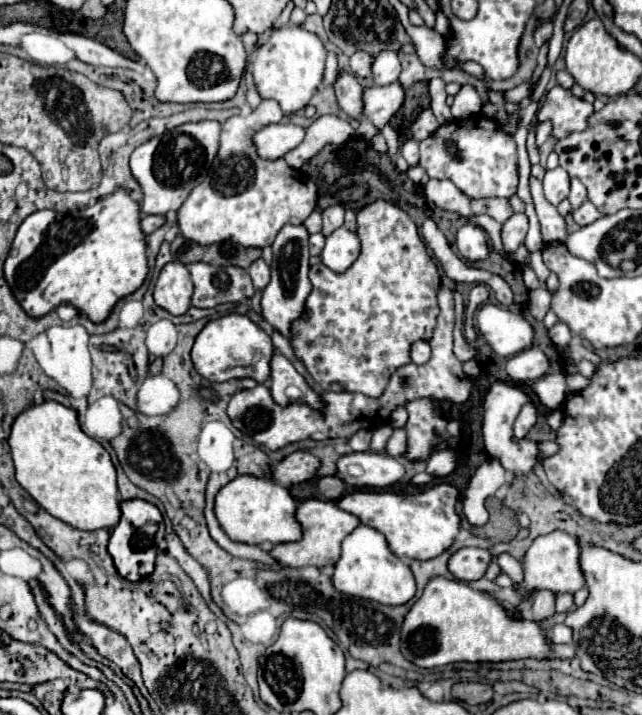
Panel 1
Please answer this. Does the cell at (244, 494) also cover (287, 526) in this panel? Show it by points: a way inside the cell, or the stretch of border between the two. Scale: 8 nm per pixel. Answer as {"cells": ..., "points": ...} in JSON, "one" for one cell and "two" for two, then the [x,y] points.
{"cells":"one","points":[[284,526]]}

